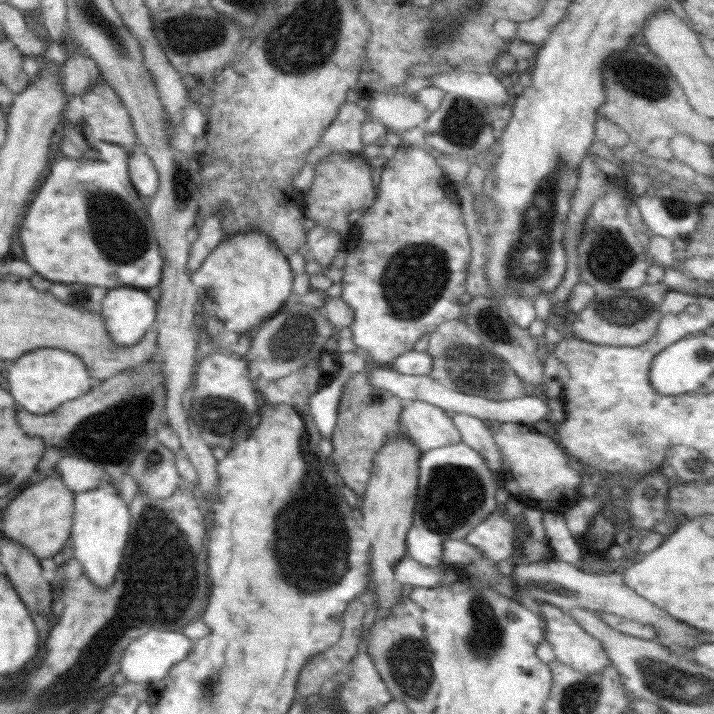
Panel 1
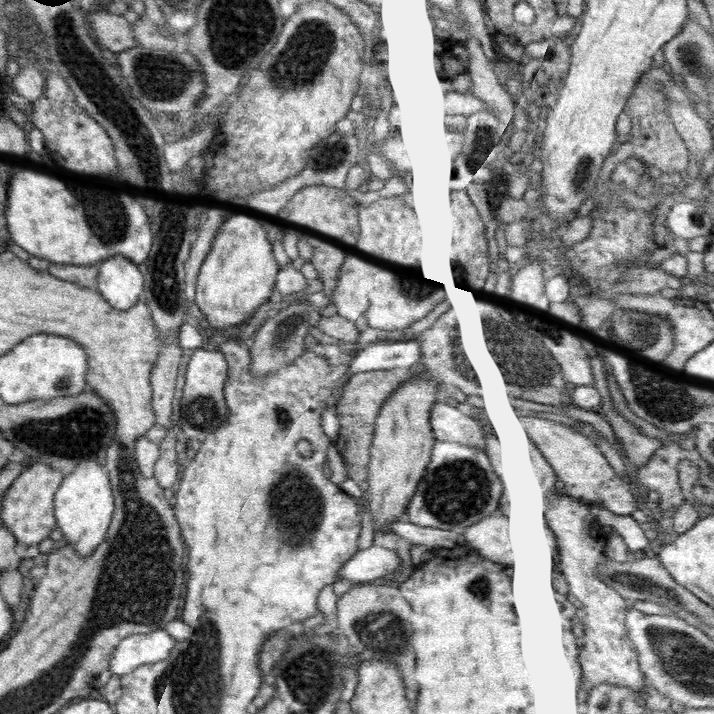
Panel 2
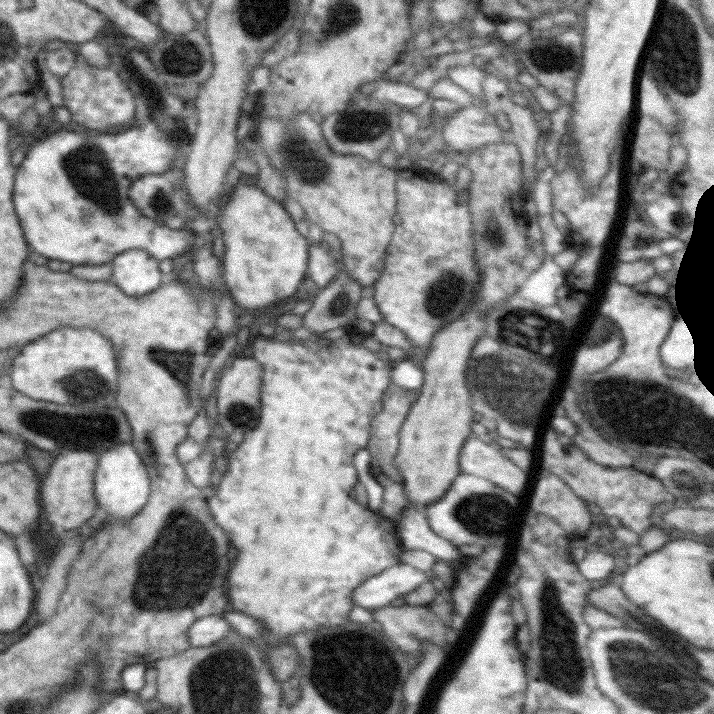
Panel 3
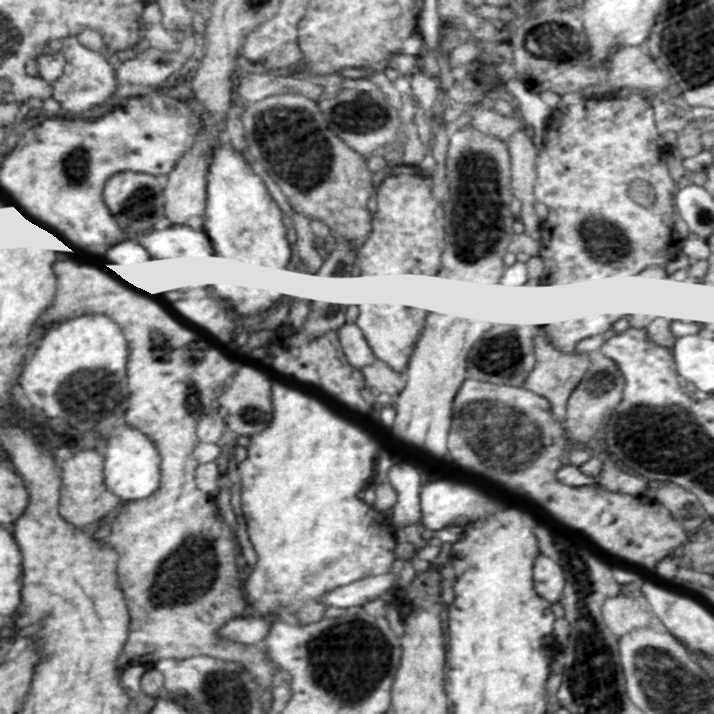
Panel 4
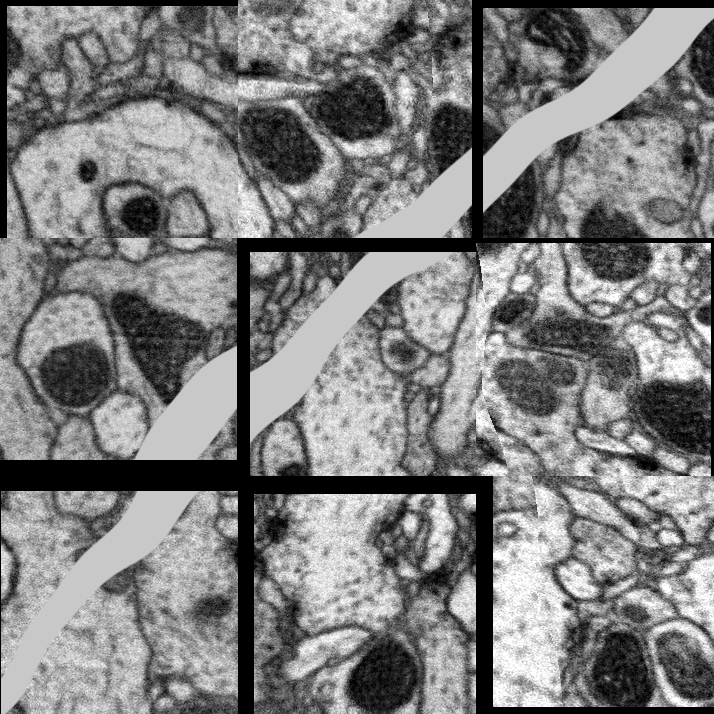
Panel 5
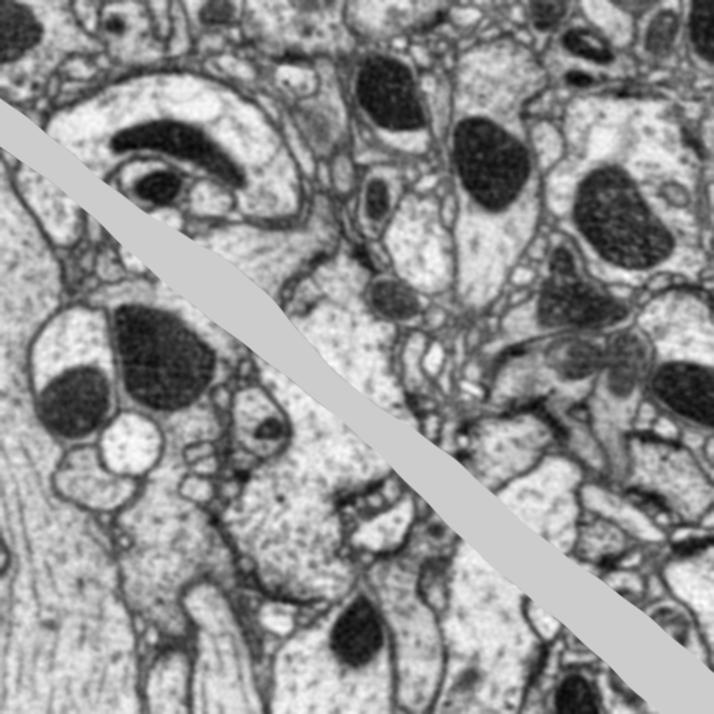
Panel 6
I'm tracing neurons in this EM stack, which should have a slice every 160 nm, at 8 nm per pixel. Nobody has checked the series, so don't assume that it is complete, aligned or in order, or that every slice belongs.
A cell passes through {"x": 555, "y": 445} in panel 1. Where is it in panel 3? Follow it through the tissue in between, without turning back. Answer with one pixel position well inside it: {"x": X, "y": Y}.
{"x": 544, "y": 492}

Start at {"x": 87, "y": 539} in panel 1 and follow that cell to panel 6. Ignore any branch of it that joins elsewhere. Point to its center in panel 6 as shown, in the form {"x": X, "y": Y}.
{"x": 130, "y": 445}

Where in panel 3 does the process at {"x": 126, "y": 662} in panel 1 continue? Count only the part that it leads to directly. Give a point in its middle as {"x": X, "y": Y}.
{"x": 206, "y": 632}

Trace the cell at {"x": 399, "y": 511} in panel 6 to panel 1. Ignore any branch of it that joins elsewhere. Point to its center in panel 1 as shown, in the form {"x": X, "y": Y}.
{"x": 456, "y": 490}

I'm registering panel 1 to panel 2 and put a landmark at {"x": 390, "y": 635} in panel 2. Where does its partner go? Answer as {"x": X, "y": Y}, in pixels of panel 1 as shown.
{"x": 412, "y": 660}

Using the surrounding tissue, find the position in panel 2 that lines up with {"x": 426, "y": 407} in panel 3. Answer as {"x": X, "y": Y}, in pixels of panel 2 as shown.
{"x": 408, "y": 380}

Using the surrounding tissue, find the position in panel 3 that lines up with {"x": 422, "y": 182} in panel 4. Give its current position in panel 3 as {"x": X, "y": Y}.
{"x": 437, "y": 186}

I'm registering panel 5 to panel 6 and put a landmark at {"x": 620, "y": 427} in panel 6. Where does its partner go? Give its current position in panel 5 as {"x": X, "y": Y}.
{"x": 613, "y": 448}

